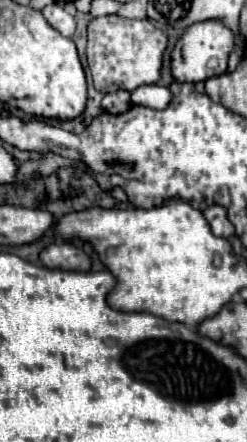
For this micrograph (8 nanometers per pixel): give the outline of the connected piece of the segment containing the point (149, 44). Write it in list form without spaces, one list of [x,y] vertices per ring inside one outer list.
[[[101,16],[89,24],[87,64],[93,76],[93,84],[99,92],[127,90],[133,92],[143,84],[155,84],[159,80],[161,58],[167,48],[167,36],[151,20],[129,20],[119,16]]]

